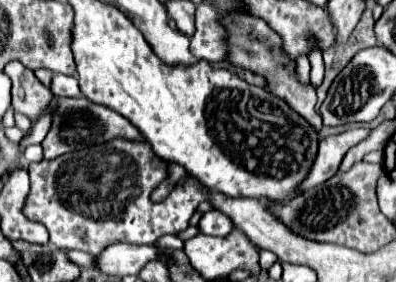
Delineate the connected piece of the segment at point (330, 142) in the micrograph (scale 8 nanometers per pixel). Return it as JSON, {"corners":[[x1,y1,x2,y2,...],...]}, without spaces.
{"corners":[[355,128,355,130,349,130,349,132,343,132,343,134,337,134,337,136,329,136,325,140,319,142,319,152,315,156,315,162,309,170,309,174,305,176,305,180,297,186,297,192,305,192,309,188,315,188,317,184,323,184,327,178,331,178,343,156,347,154,347,150,355,144,359,144,363,138,369,136,369,130,365,128]]}

